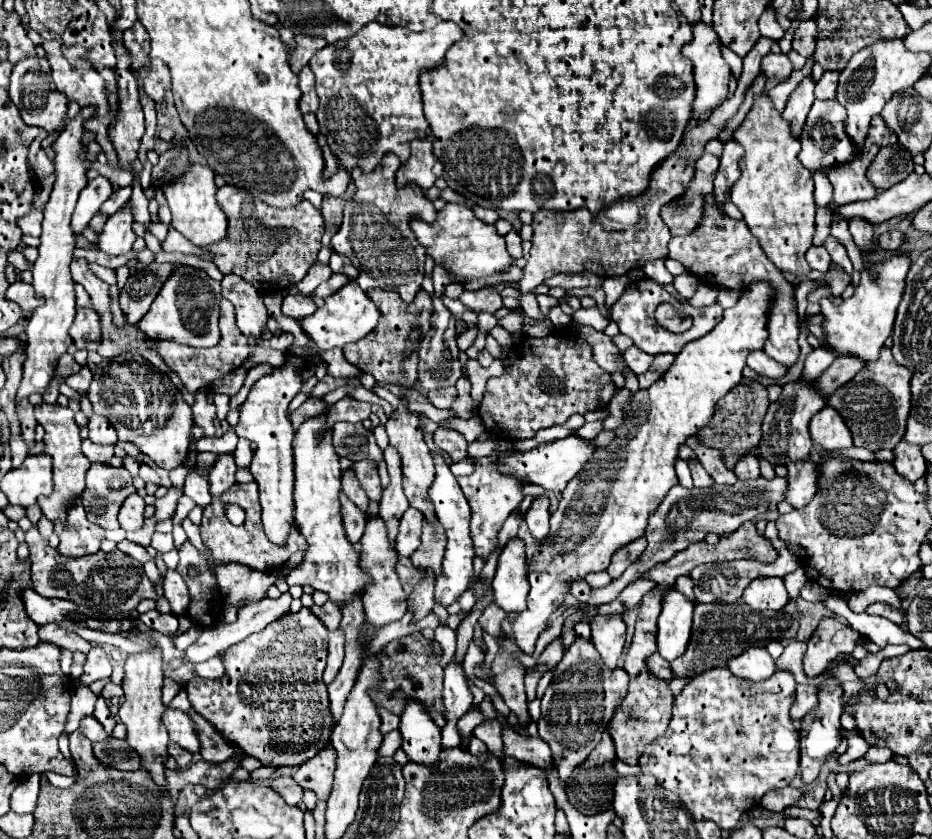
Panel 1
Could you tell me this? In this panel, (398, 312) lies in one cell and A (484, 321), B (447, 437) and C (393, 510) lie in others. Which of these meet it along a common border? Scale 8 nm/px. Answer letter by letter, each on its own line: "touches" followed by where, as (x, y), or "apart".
A: apart
B: apart
C: apart

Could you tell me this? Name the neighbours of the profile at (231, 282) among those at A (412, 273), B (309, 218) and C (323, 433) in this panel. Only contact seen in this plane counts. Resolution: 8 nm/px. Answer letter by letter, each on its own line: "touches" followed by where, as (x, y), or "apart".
A: apart
B: touches (243, 278)
C: apart

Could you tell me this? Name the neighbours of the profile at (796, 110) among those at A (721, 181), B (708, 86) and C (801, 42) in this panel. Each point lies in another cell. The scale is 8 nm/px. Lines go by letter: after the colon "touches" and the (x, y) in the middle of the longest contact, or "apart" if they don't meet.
A: apart
B: apart
C: apart

